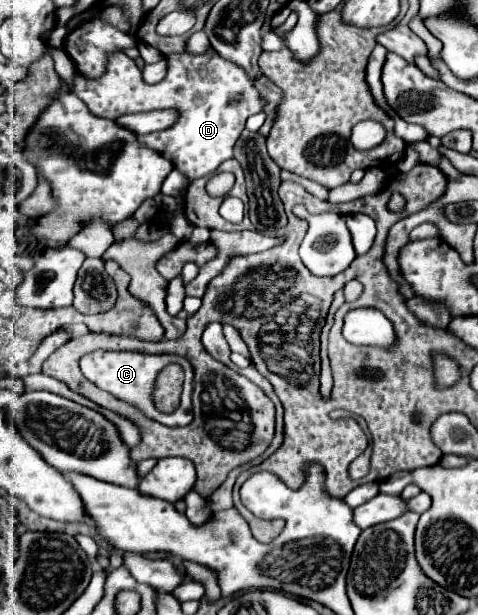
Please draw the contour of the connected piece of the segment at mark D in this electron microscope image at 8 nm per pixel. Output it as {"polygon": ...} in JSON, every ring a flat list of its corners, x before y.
{"polygon":[[213,49,205,55,175,53,165,58,168,62,167,77,157,85,145,85,137,65,133,65,129,57,119,51,109,53,107,67,101,77,89,79,75,71,71,93,75,93,93,115,107,119,167,107,181,109,177,125,138,136,138,139,147,147,159,151,165,159,173,161,175,169,179,169,189,181,195,181,213,173,223,161,233,157,233,145,245,127,245,119,259,113,263,101,253,87,253,79,231,61,217,57]]}

